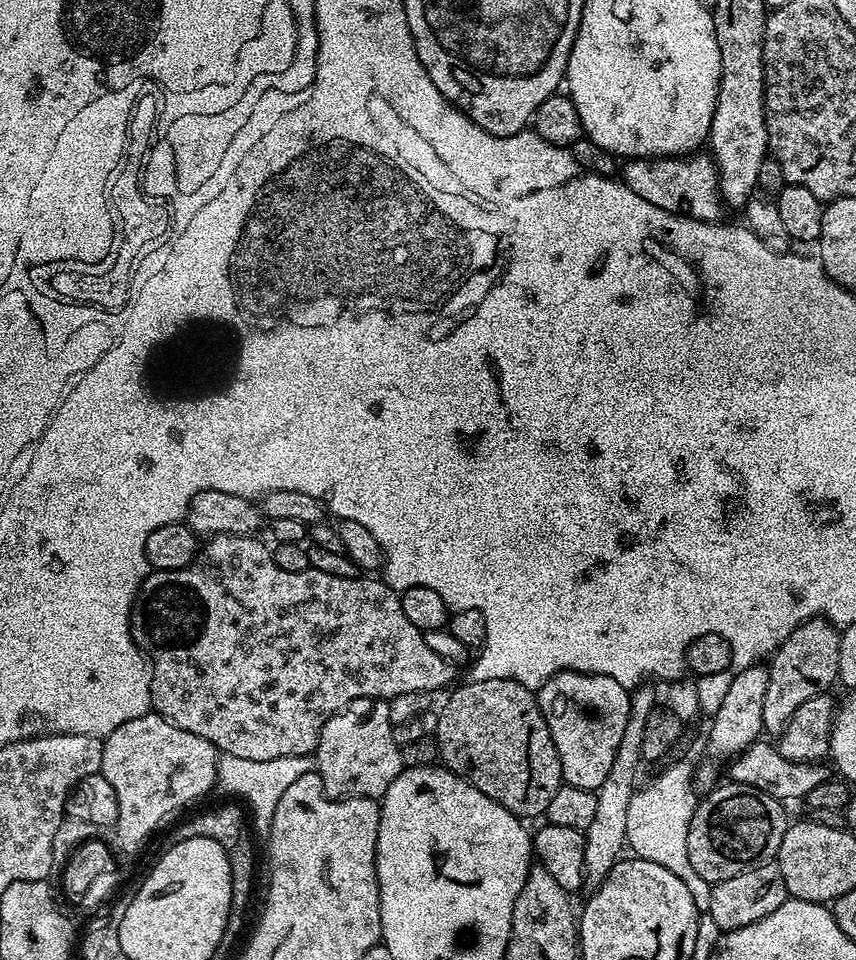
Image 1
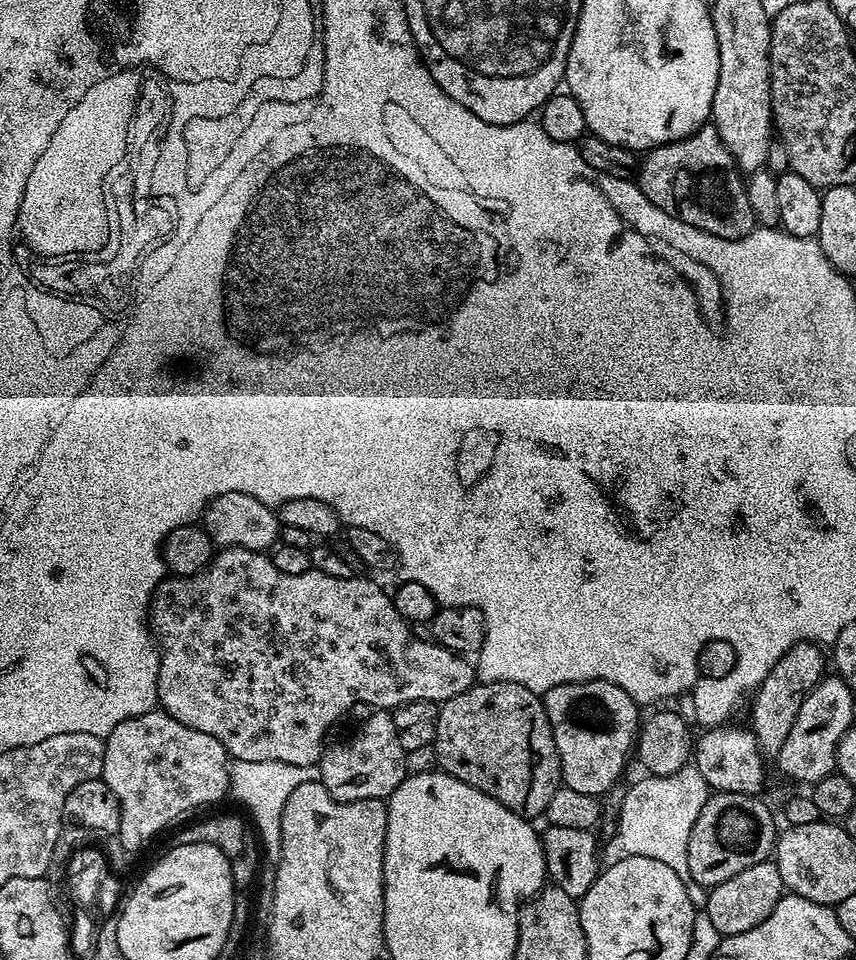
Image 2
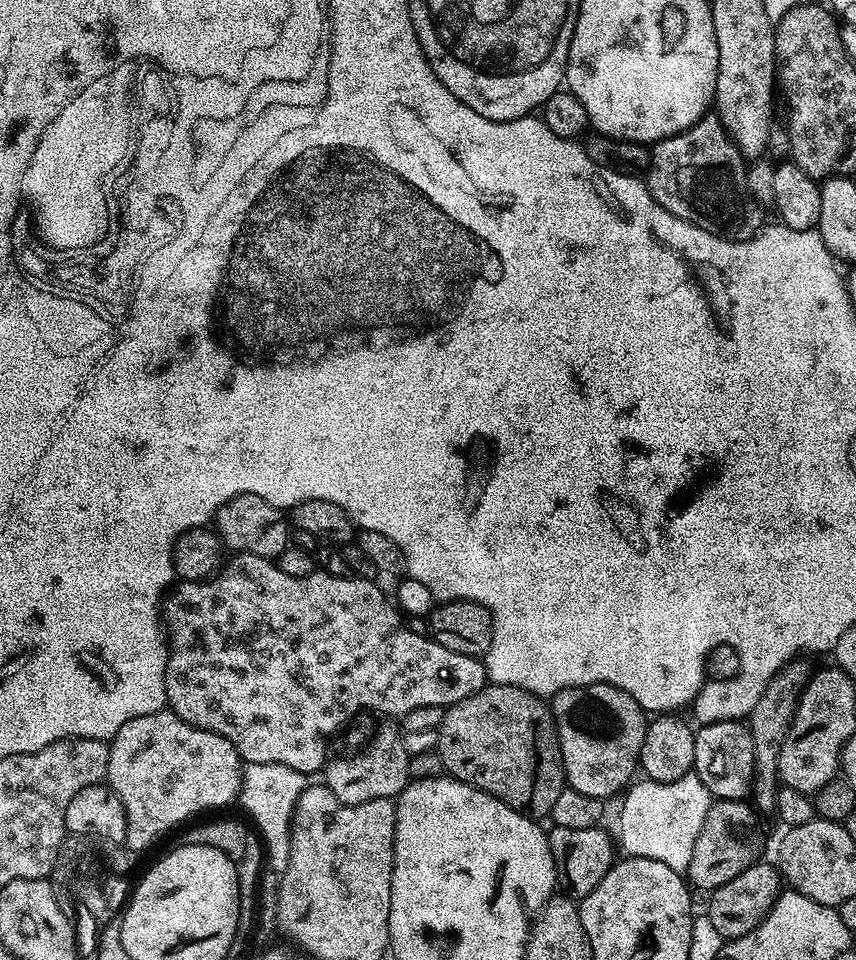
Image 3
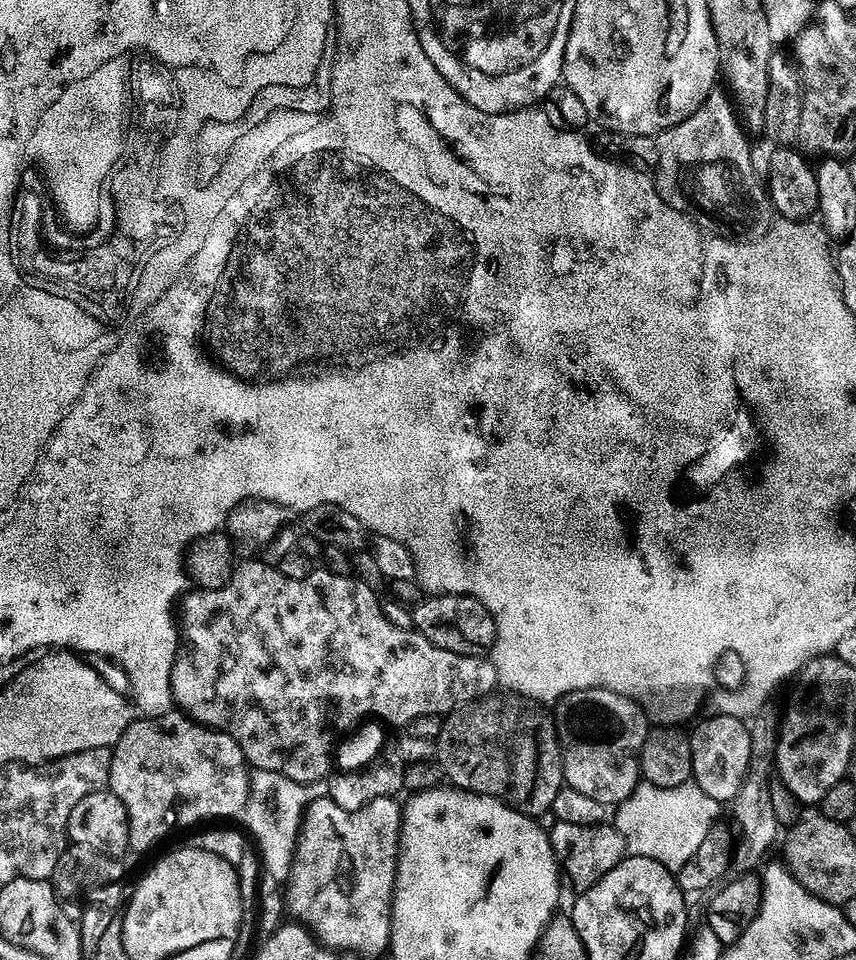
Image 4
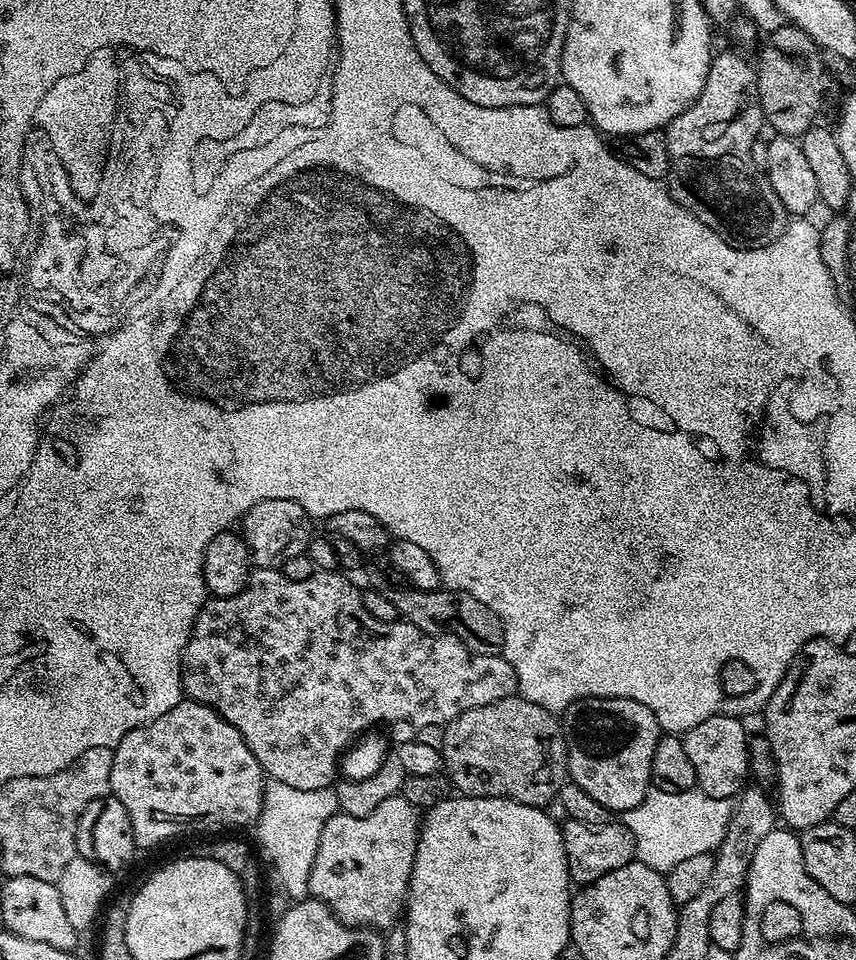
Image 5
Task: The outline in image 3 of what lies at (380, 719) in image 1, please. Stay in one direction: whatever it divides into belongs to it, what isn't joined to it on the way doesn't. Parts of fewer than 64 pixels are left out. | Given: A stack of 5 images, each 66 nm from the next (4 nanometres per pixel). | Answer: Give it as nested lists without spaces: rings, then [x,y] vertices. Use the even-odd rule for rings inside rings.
[[[384,722],[372,736],[372,741],[361,752],[344,756],[341,760],[327,761],[322,772],[323,783],[334,794],[340,804],[361,804],[374,798],[391,800],[399,797],[404,787],[410,783],[408,776],[409,754],[404,749],[404,737],[395,723]]]

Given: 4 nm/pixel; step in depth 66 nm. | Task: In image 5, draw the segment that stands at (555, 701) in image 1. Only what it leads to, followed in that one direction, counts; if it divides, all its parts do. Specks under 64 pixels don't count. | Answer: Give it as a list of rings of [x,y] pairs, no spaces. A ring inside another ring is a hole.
[[[586,698],[576,700],[562,714],[564,744],[568,747],[568,774],[571,783],[582,786],[590,798],[595,798],[606,806],[609,813],[623,814],[634,810],[638,802],[648,797],[652,784],[652,762],[654,750],[658,746],[662,729],[658,726],[658,718],[642,706],[642,702],[634,702],[630,698]]]

